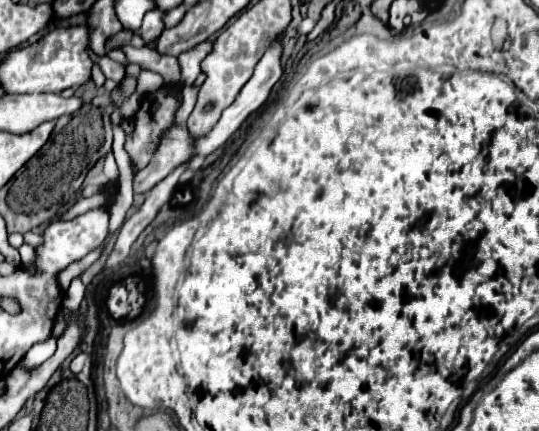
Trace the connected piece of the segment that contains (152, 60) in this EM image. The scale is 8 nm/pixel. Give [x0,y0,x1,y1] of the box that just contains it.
[122,47,180,85]

